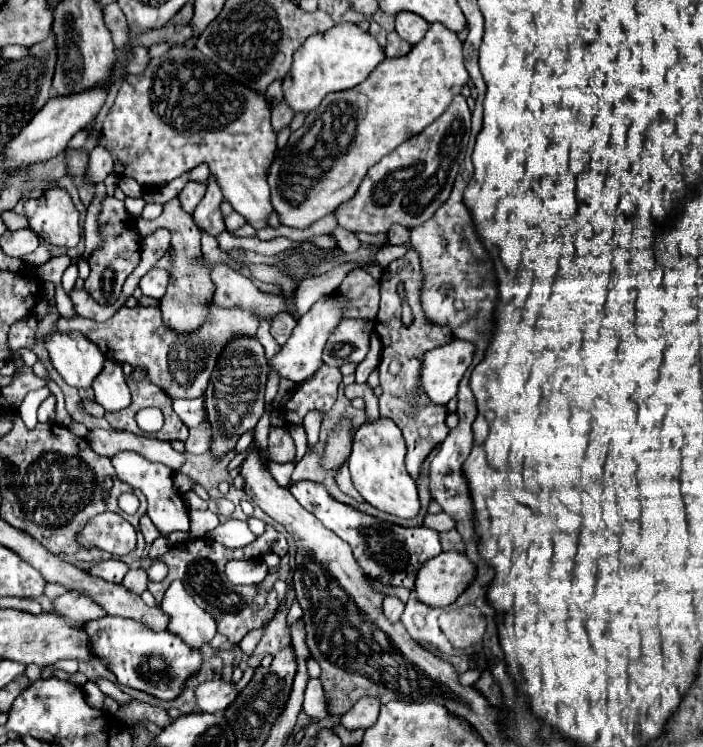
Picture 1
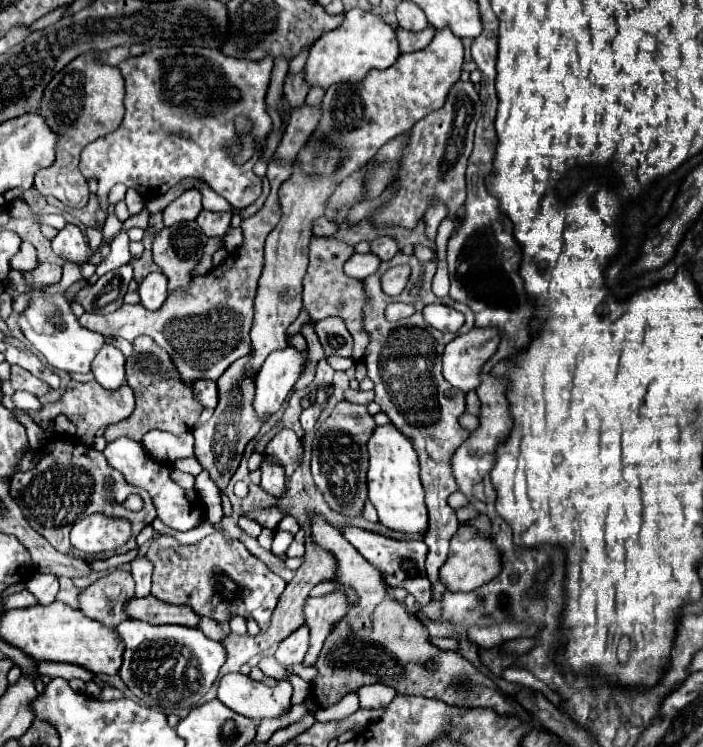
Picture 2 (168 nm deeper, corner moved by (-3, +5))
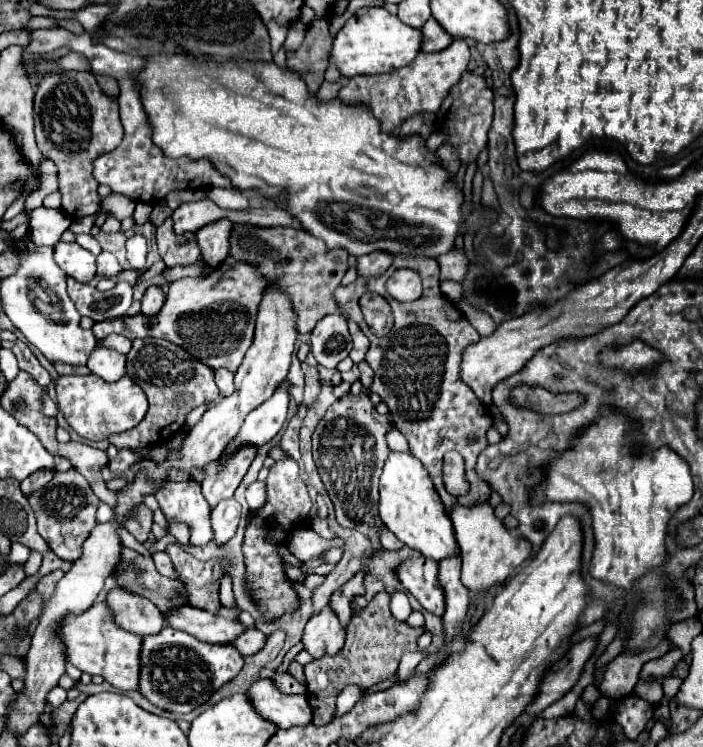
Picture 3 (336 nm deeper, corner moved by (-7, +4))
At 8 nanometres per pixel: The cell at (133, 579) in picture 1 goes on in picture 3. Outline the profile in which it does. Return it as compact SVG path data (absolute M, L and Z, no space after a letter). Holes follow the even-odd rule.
M122 587L112 589L108 593L106 605L112 609L114 621L122 629L132 631L136 635L160 633L164 627L162 613L152 601L148 601L140 595L134 595Z

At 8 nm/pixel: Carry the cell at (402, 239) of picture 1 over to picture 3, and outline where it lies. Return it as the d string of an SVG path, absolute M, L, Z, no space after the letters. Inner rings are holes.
M376 251L376 253L368 253L364 257L358 259L358 273L360 275L368 275L368 277L376 277L382 275L390 265L392 265L394 257L392 253L384 253L384 251Z

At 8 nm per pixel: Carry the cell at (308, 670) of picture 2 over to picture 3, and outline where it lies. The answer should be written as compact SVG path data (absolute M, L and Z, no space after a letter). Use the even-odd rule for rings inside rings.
M260 679L254 681L246 695L256 707L256 713L260 717L276 723L280 729L288 729L294 725L308 725L312 721L312 709L308 705L306 695L286 695L280 693L276 683L272 679Z

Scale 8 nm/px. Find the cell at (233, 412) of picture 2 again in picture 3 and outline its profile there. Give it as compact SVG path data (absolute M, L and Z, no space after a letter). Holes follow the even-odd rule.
M240 449L240 453L236 453L236 457L228 461L228 465L224 465L224 469L212 469L216 461L210 461L208 465L204 465L206 479L202 483L202 493L210 501L210 507L234 495L236 487L240 485L254 457L256 457L256 449Z

